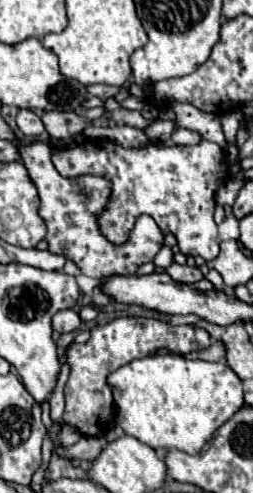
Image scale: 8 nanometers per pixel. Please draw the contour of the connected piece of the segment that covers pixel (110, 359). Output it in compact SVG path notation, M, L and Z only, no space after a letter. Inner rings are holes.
M115 318L105 326L95 326L91 338L85 344L73 342L67 348L69 380L65 384L65 412L63 422L71 424L85 436L101 436L109 428L109 418L115 416L113 396L107 384L109 372L119 366L153 354L157 348L169 348L175 354L187 354L205 350L211 344L211 338L205 330L195 326L169 326L167 322L153 318Z

